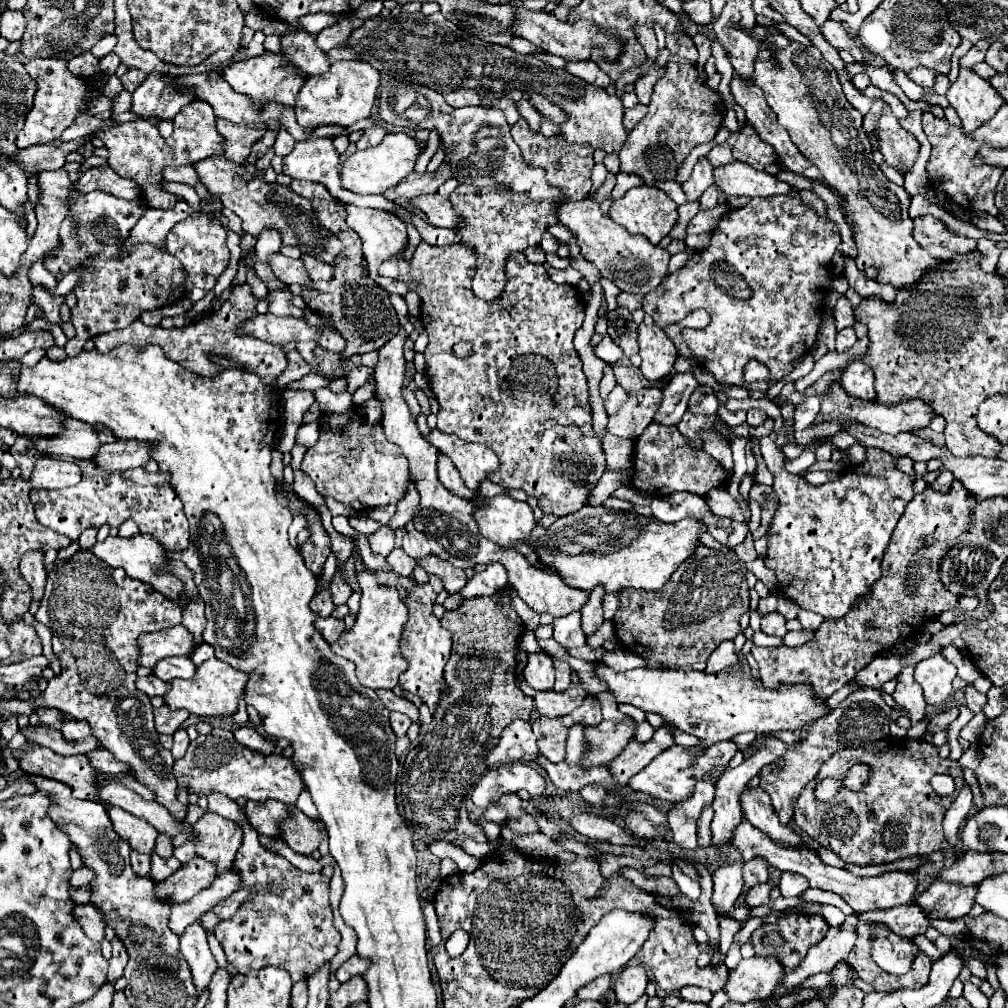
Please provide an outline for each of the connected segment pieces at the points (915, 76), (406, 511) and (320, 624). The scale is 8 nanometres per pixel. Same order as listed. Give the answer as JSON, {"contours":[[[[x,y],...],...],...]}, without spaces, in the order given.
{"contours":[[[[914,68],[914,72],[910,72],[908,76],[920,84],[922,88],[932,88],[934,86],[934,78],[936,78],[936,70],[928,70],[928,68]]],[[[410,480],[408,488],[404,492],[404,498],[398,500],[398,504],[396,504],[396,514],[392,516],[390,526],[392,528],[400,528],[402,524],[410,522],[412,514],[416,514],[416,510],[418,510],[418,490],[416,490],[414,480]]],[[[333,616],[321,617],[316,620],[314,625],[322,632],[322,636],[324,636],[330,644],[336,642],[336,640],[340,638],[342,630],[344,630],[344,620],[334,618]]]]}

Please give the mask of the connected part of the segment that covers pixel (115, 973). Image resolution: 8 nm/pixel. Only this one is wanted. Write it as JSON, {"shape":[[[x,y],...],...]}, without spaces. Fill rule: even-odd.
{"shape":[[[114,938],[112,940],[112,958],[110,958],[110,970],[108,970],[108,982],[114,982],[114,980],[118,980],[120,976],[122,976],[122,972],[124,972],[124,968],[126,968],[126,962],[128,962],[128,954],[126,954],[126,948],[124,948],[124,944],[118,940],[118,938]]]}

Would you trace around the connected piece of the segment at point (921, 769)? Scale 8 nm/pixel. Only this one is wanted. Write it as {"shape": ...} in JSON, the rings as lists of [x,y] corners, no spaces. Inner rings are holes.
{"shape":[[[888,736],[860,748],[844,748],[836,752],[830,760],[826,760],[816,780],[808,782],[802,790],[794,806],[794,820],[800,830],[812,836],[820,846],[838,854],[840,860],[844,860],[846,864],[886,864],[906,856],[932,854],[944,846],[946,838],[942,830],[942,818],[954,798],[960,794],[962,784],[964,778],[960,764],[954,760],[942,760],[934,744],[924,740]],[[856,762],[872,766],[870,782],[860,792],[852,792],[842,786],[840,792],[828,802],[820,802],[814,796],[814,788],[820,780],[844,780],[846,772]],[[938,772],[950,774],[956,780],[954,794],[942,798],[932,790],[930,776]]]}

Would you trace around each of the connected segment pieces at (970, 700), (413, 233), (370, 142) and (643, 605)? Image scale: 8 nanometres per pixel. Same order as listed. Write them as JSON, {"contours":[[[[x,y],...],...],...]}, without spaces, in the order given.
{"contours":[[[[966,686],[966,692],[964,694],[966,694],[966,706],[974,714],[980,714],[984,710],[984,706],[986,706],[986,696],[980,694],[980,692],[976,692],[974,686]]],[[[404,220],[404,224],[409,237],[408,248],[406,249],[406,258],[409,260],[412,257],[416,246],[422,241],[422,238],[416,228],[408,220]]],[[[382,126],[366,128],[366,130],[364,130],[364,136],[362,136],[354,146],[356,146],[356,150],[366,150],[366,148],[378,146],[384,136],[386,136],[386,128],[382,128]]],[[[698,546],[696,552],[680,564],[680,568],[672,574],[668,584],[662,590],[656,592],[644,592],[644,590],[624,590],[620,594],[620,608],[614,616],[616,636],[622,642],[624,648],[630,650],[630,640],[634,646],[634,652],[642,658],[646,658],[648,666],[656,668],[658,664],[666,664],[668,668],[676,670],[704,670],[708,656],[730,638],[736,638],[740,634],[740,616],[750,610],[750,598],[748,598],[748,584],[746,584],[746,566],[738,560],[734,550],[714,550],[708,546]]]]}

